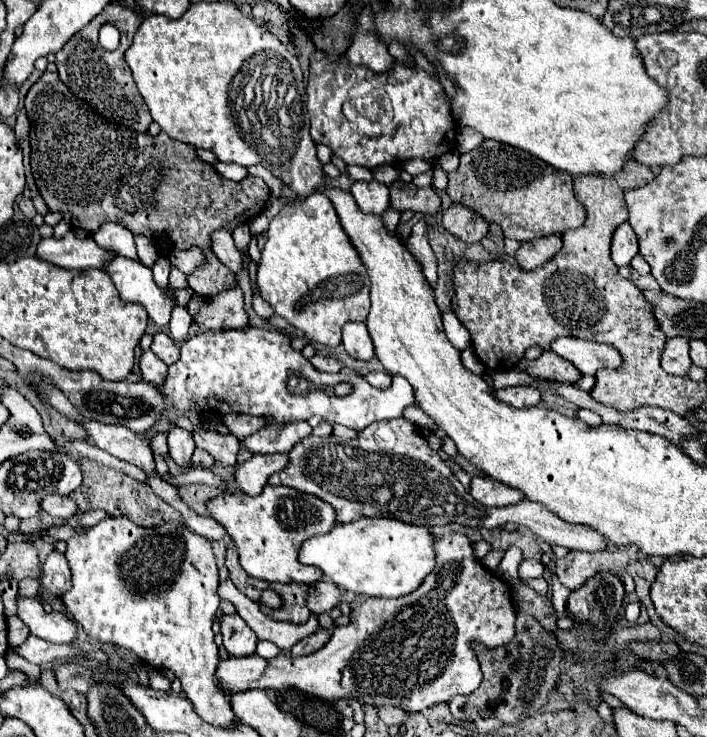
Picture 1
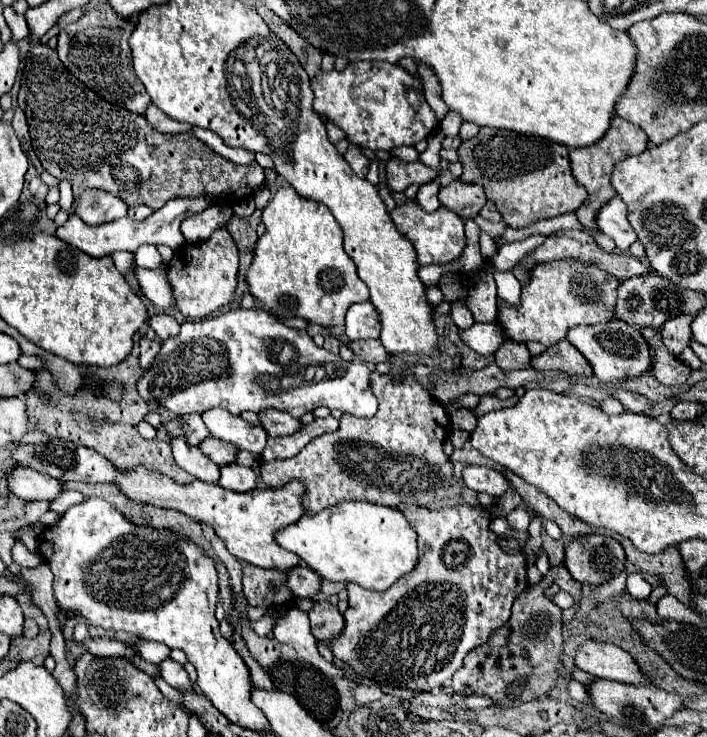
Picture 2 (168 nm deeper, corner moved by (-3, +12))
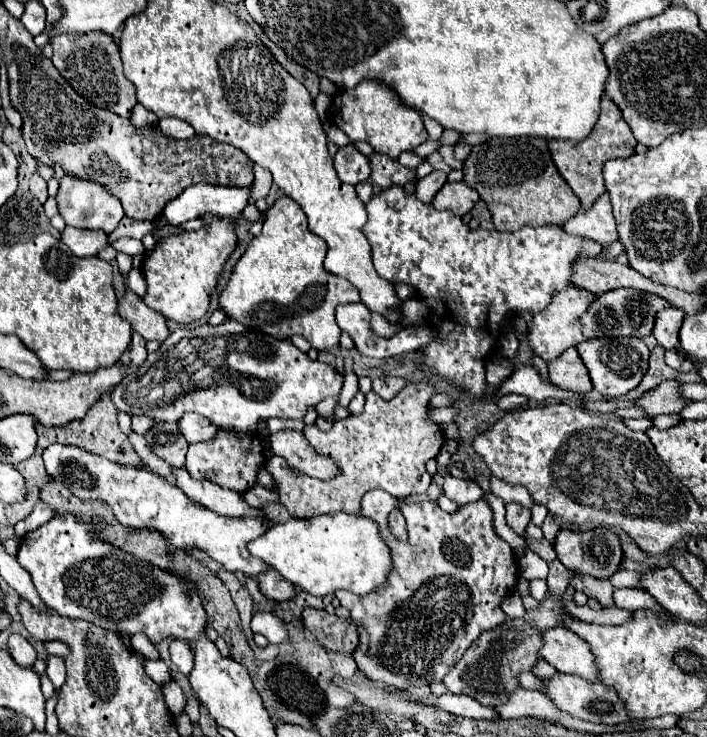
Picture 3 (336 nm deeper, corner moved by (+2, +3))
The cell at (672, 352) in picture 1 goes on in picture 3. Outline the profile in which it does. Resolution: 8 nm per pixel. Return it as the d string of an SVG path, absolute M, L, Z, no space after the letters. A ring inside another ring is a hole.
M677 307L659 311L653 327L653 337L663 349L675 349L679 345L679 329L683 325L685 313Z

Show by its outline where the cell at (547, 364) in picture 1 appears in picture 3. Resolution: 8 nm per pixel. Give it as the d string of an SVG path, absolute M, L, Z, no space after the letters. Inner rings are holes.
M573 347L567 349L561 357L549 361L547 367L549 367L549 381L559 389L577 391L577 393L585 393L593 389L589 371Z

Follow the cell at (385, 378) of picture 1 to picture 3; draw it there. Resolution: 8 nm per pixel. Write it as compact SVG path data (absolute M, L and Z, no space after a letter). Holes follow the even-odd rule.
M411 383L391 401L385 401L375 391L369 391L365 395L367 401L363 415L335 421L327 433L317 427L305 429L303 433L307 441L319 455L329 455L339 473L333 479L321 481L299 473L287 465L287 461L265 461L265 467L275 481L279 503L287 507L291 517L305 519L329 511L359 513L363 495L377 487L399 501L427 493L433 477L425 469L425 463L439 455L445 441L441 427L429 419L429 401L433 393L433 383Z

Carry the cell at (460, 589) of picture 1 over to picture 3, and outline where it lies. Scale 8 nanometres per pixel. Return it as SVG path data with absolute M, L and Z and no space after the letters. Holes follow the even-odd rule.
M371 489L363 497L361 505L361 515L377 521L381 531L383 525L389 527L389 513L395 507L401 507L401 513L407 521L407 541L399 541L395 539L395 535L385 539L391 545L393 561L397 565L397 569L391 571L385 587L367 597L359 597L347 591L335 593L341 605L349 609L351 619L357 625L359 645L353 651L353 659L359 671L371 681L385 683L395 689L429 687L431 683L443 681L443 677L453 669L453 665L463 657L469 645L483 631L489 631L507 619L501 603L509 593L515 591L515 585L519 581L517 557L511 551L511 545L495 533L493 509L487 499L463 505L457 513L447 513L435 501L409 505L393 499L383 489Z

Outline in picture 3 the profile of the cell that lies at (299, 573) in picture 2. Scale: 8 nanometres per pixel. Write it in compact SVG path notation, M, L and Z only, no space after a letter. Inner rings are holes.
M269 569L261 575L257 575L259 579L259 589L265 597L269 597L271 601L283 603L283 601L291 601L295 597L295 585L291 585L291 581L283 581L283 577L275 571Z

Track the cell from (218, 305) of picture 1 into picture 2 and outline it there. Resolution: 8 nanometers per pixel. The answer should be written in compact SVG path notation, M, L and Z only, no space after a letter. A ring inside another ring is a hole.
M220 228L212 234L208 242L184 242L180 252L174 250L174 258L168 262L166 276L172 290L174 306L186 318L204 318L214 310L226 306L234 298L238 274L238 248L226 228Z

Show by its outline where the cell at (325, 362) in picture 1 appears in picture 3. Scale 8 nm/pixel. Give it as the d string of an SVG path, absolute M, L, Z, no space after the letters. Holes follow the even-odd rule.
M377 377L373 379L373 391L381 395L383 399L393 399L405 385L409 385L407 379L401 377Z

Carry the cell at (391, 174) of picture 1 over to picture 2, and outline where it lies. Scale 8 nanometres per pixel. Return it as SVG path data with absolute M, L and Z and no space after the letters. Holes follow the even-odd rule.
M400 146L400 148L394 148L390 154L392 154L392 156L398 156L398 158L404 160L404 162L414 162L414 160L418 160L418 152L416 152L414 146Z

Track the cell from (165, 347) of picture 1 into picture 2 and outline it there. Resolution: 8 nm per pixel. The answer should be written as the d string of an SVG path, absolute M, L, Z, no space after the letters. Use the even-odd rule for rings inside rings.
M154 314L154 316L150 316L148 324L160 340L166 340L166 338L176 336L180 332L180 324L170 314Z

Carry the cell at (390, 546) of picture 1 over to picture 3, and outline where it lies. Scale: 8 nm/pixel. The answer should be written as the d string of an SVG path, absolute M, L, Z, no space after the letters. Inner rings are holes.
M343 511L273 525L263 537L251 541L247 549L289 579L299 591L311 595L329 595L345 589L363 597L385 585L393 569L391 549L383 541L379 525L369 517Z

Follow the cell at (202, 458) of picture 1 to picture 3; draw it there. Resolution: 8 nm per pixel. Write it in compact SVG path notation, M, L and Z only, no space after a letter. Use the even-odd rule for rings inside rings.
M225 429L219 431L219 437L211 443L195 443L189 445L187 451L187 471L195 479L211 479L213 483L233 489L233 491L245 491L255 485L255 469L263 465L263 439L259 439L257 433L229 433Z

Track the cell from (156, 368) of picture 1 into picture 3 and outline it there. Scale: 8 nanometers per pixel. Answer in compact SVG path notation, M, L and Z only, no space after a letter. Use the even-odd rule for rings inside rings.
M133 333L133 341L131 341L131 347L129 347L129 353L131 353L131 365L133 367L139 367L147 359L145 339L139 337L137 333Z

